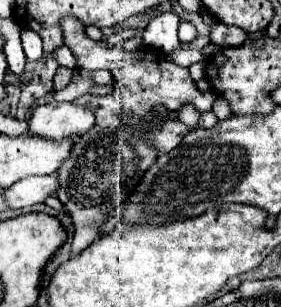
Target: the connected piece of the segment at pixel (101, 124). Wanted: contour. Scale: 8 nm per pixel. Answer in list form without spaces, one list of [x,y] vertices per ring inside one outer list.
[[[68,17],[62,21],[64,31],[64,45],[72,49],[72,53],[78,57],[78,67],[86,71],[96,69],[112,69],[114,75],[114,89],[112,93],[104,97],[84,95],[78,97],[74,103],[92,107],[96,113],[96,127],[92,127],[86,135],[80,137],[80,141],[74,145],[70,159],[58,169],[60,189],[56,197],[66,205],[76,233],[72,241],[72,255],[82,253],[94,239],[98,231],[98,223],[106,219],[114,209],[118,211],[120,203],[126,201],[128,193],[134,189],[134,185],[140,181],[140,177],[146,173],[146,169],[156,161],[158,151],[150,145],[146,145],[142,139],[132,135],[128,127],[122,123],[122,115],[130,117],[144,117],[144,119],[164,119],[152,111],[152,105],[164,105],[166,109],[180,109],[182,105],[194,105],[200,113],[210,111],[216,95],[200,93],[194,79],[190,77],[190,71],[184,67],[178,67],[166,59],[156,61],[156,55],[150,55],[150,49],[136,49],[136,51],[124,51],[124,47],[118,49],[106,49],[102,41],[92,41],[84,33],[84,25],[80,21]]]

